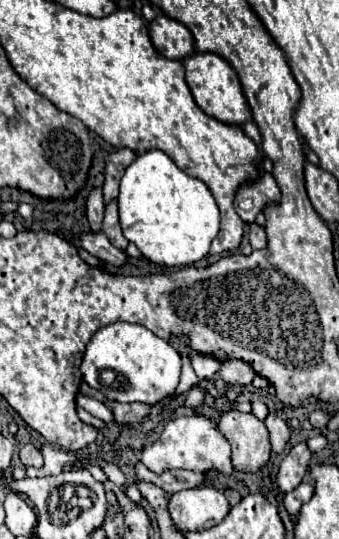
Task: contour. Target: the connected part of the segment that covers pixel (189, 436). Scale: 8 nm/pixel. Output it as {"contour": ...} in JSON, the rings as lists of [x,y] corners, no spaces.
{"contour":[[[193,414],[193,416],[181,416],[175,418],[171,422],[167,422],[161,438],[157,440],[157,444],[143,448],[141,454],[143,464],[155,472],[167,472],[167,470],[177,470],[177,468],[185,468],[185,470],[193,470],[193,472],[221,472],[231,476],[235,472],[233,462],[231,462],[231,446],[225,440],[225,436],[221,436],[217,424],[205,416],[205,414]]]}

